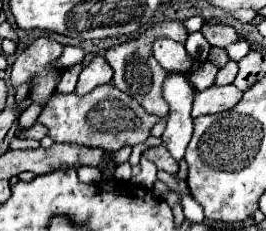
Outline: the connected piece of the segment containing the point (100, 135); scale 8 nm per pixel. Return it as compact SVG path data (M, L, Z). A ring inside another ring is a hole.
M102 84L86 96L78 96L74 92L52 94L42 114L38 116L38 122L48 128L48 136L54 142L74 142L116 152L122 146L136 146L144 142L150 136L150 128L158 122L158 118L144 114L144 108L140 108L140 104L128 94L116 90L116 86Z

